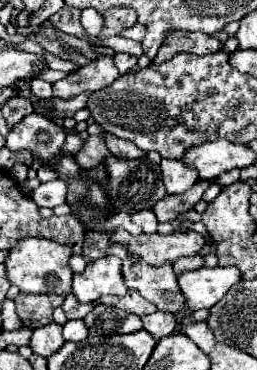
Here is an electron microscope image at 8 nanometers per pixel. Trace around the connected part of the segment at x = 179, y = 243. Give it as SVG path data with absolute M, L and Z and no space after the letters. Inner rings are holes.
M119 227L111 237L112 243L129 245L129 251L149 265L157 267L163 261L175 261L185 255L197 255L197 251L205 245L205 239L195 231L175 231L169 235L159 233L143 233L133 236Z

